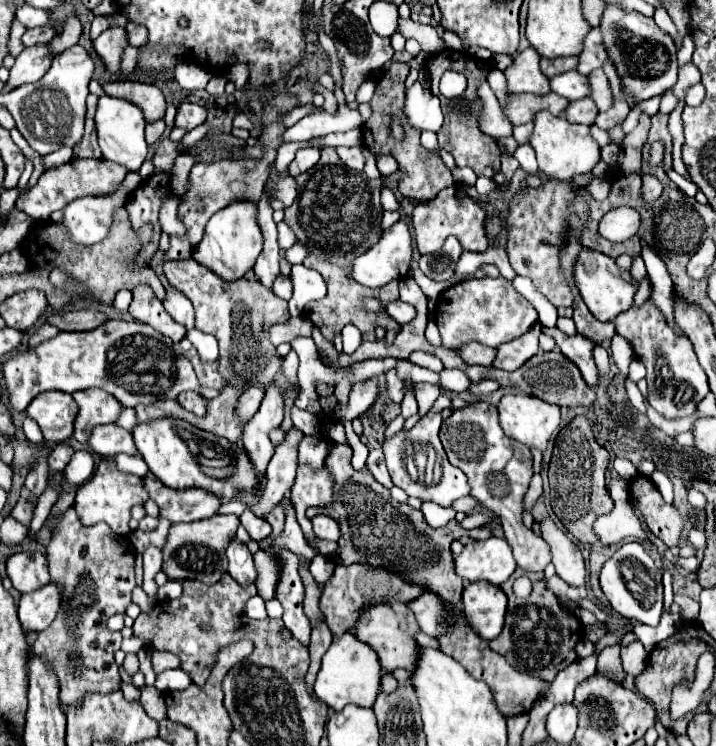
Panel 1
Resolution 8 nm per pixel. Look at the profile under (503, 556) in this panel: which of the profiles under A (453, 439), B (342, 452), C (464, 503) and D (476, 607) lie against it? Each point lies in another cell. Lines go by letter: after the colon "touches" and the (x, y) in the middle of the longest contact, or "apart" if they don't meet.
A: touches (512, 552)
B: touches (458, 573)
C: apart
D: touches (485, 581)

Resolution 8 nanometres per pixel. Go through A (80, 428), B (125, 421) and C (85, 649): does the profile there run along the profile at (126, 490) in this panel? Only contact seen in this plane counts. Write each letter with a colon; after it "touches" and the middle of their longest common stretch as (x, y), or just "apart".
A: apart
B: apart
C: touches (82, 522)

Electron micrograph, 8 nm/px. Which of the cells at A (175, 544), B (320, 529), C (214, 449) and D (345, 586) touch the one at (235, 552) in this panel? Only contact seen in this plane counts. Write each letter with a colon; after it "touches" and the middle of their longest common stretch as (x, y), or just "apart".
A: touches (227, 556)
B: apart
C: apart
D: apart

